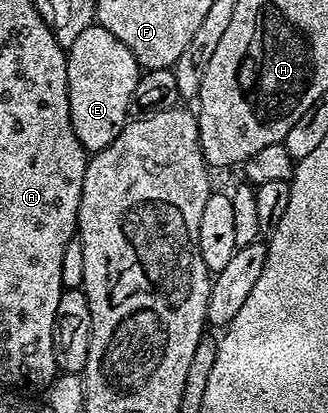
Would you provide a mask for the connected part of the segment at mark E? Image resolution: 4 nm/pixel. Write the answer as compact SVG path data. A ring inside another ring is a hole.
M89 25L73 46L67 50L67 91L69 92L69 114L71 127L79 143L90 154L115 143L119 131L130 120L129 109L133 105L135 83L139 66L135 55L101 25Z

